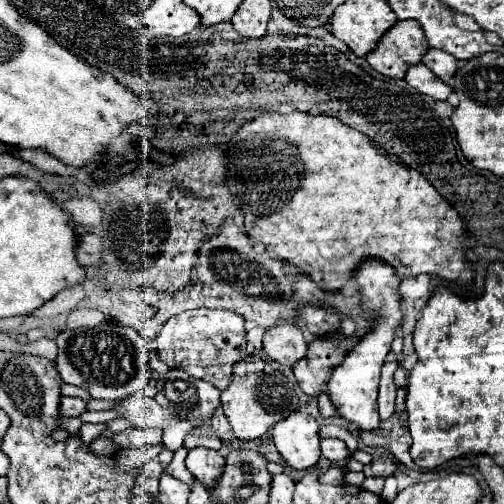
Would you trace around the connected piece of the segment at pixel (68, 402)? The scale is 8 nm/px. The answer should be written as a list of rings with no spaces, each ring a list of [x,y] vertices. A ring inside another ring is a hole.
[[[62,397],[60,401],[60,413],[62,417],[78,417],[86,411],[86,403],[76,397]]]

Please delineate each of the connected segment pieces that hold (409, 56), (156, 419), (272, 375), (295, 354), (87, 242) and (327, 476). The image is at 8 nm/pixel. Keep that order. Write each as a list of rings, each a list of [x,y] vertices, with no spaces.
[[[398,21],[366,61],[386,77],[404,79],[408,67],[422,63],[428,49],[430,45],[416,21]]]
[[[130,395],[116,407],[124,413],[124,419],[132,421],[136,427],[158,427],[164,431],[164,445],[176,451],[182,445],[184,435],[194,429],[194,423],[182,419],[176,411],[160,407],[154,399],[144,395]]]
[[[254,355],[236,363],[232,385],[222,391],[220,403],[222,403],[224,415],[230,421],[234,435],[244,441],[264,437],[268,429],[272,429],[278,421],[298,411],[298,397],[294,393],[292,383],[280,371],[276,371],[270,363]]]
[[[290,321],[268,329],[264,335],[264,353],[284,367],[294,367],[296,361],[304,359],[306,351],[308,343],[304,333]]]
[[[84,233],[80,235],[80,243],[76,247],[76,259],[80,265],[100,265],[100,249],[102,239],[94,233]]]
[[[332,467],[326,473],[322,473],[318,477],[318,481],[324,485],[342,485],[344,483],[344,471],[340,467]]]

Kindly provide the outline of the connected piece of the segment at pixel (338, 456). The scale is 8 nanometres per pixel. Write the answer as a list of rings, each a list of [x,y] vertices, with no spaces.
[[[322,439],[322,457],[330,461],[344,461],[348,459],[348,449],[340,439]]]

